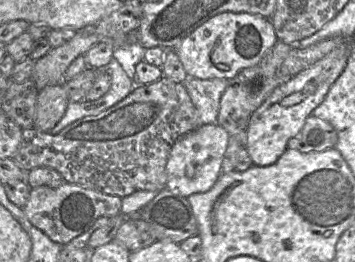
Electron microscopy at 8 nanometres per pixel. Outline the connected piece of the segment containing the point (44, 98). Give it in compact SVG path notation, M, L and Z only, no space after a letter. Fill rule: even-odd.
M63 83L49 85L38 92L34 128L49 132L64 116L69 103Z

